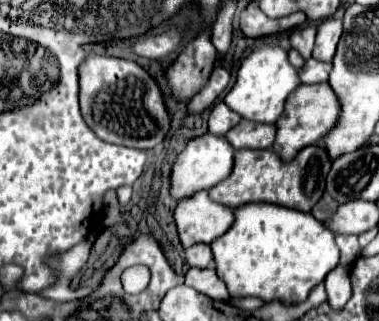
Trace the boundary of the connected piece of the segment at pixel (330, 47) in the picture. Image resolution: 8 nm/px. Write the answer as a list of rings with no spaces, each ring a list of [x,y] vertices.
[[[331,17],[327,21],[321,21],[317,25],[317,39],[315,39],[315,49],[313,49],[313,59],[331,63],[331,59],[335,55],[335,49],[337,49],[337,41],[341,37],[341,31],[343,31],[341,19]]]

